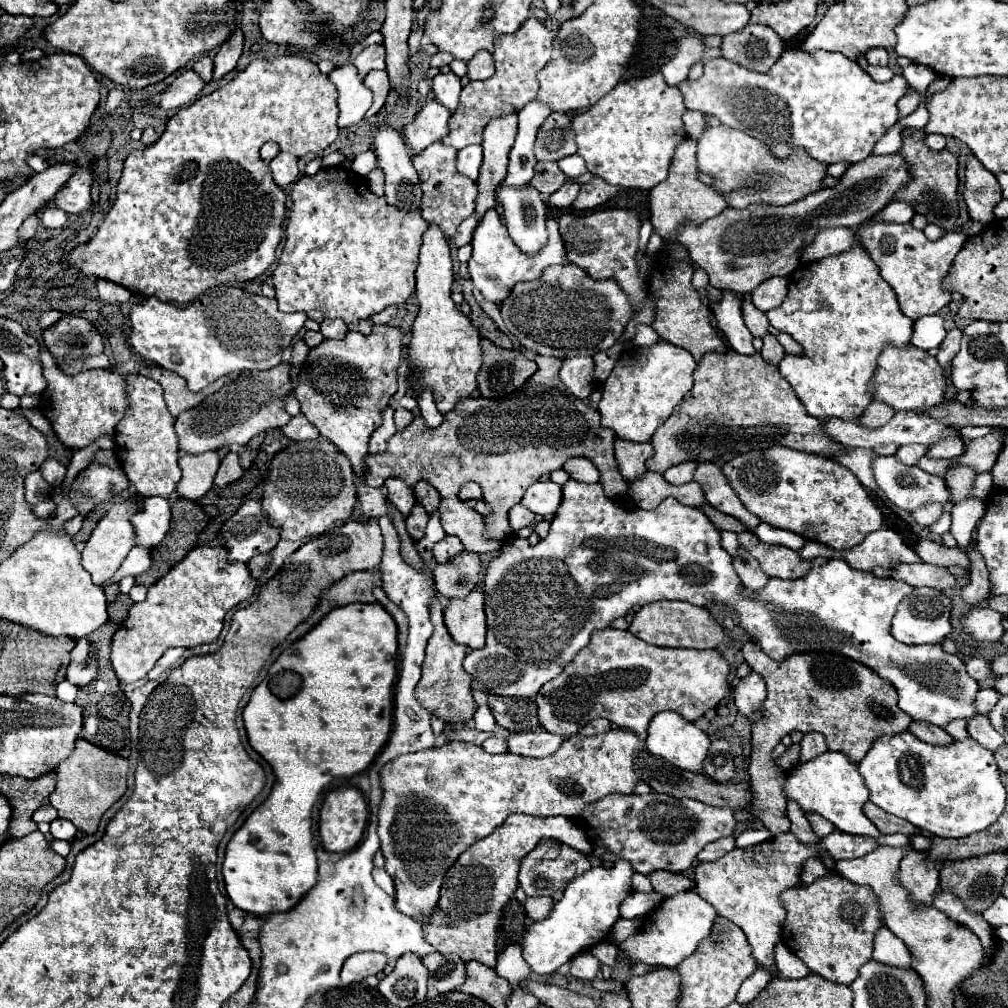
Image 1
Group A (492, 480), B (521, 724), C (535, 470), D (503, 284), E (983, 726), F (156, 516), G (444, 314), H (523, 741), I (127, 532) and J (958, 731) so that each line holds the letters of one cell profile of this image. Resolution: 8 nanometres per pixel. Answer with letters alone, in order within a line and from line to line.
A C
B
D
E
F
G
H
I
J

